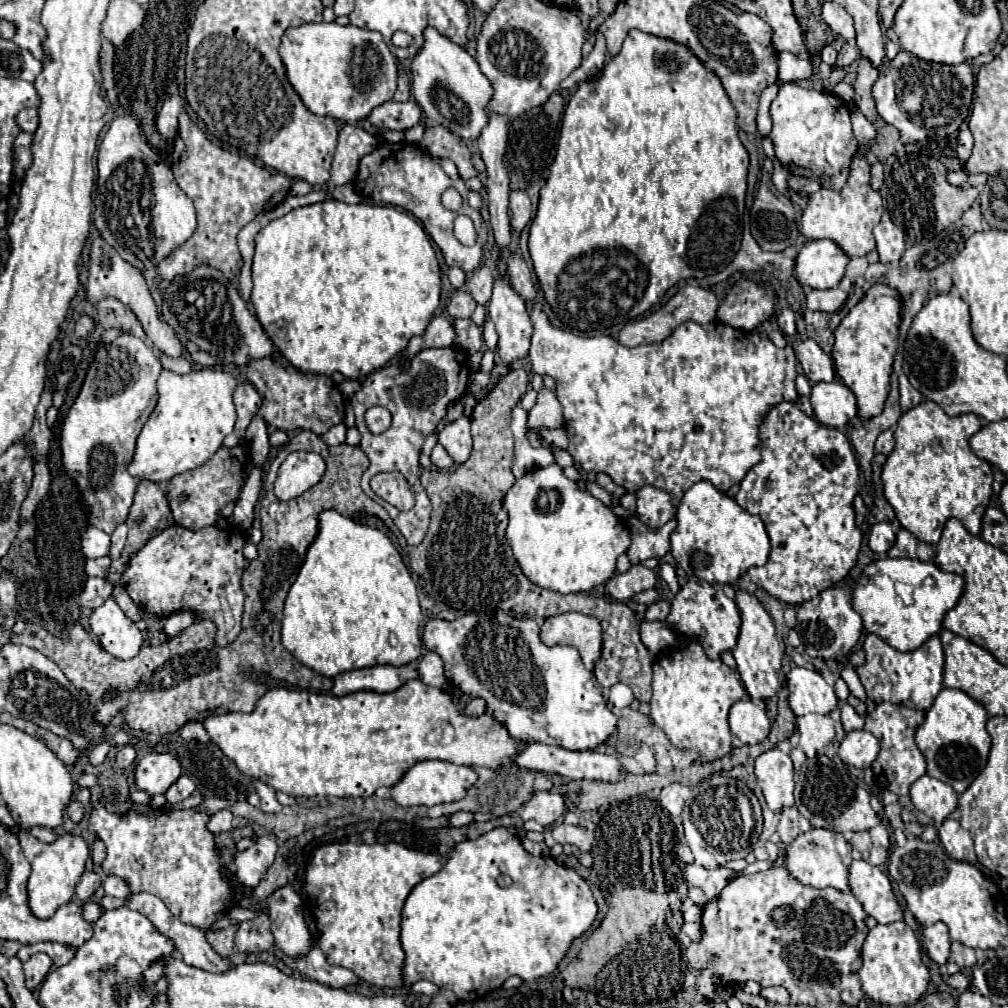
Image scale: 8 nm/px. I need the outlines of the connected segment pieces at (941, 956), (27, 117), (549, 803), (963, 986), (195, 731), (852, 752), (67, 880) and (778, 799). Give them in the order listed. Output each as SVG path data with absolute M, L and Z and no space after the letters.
M934 923L924 927L924 947L928 957L938 963L944 965L948 961L950 955L950 937L948 937L948 927L944 923Z
M24 109L24 111L20 111L20 115L18 115L18 125L22 127L22 131L34 133L34 131L38 129L38 123L40 123L38 109Z
M536 791L530 801L526 801L520 809L520 817L524 821L534 819L544 827L552 827L562 819L566 813L566 803L560 793L550 793L550 791Z
M956 973L956 975L952 975L952 977L948 979L948 985L950 985L952 989L966 991L966 989L970 989L972 981L970 981L970 977L968 977L968 975L964 975L964 973Z
M198 721L184 725L184 727L180 729L180 735L182 735L184 739L200 739L200 743L208 743L208 741L210 741L208 733L204 731L202 723L198 723Z
M850 731L840 743L838 757L856 769L868 769L880 753L878 739L870 731Z
M18 831L18 839L28 863L32 865L28 877L28 907L34 917L50 919L58 907L66 905L74 897L74 887L78 885L84 873L86 861L90 859L90 849L82 837L70 833L60 835L60 839L52 845L40 843L36 837L32 837L26 831Z
M770 749L756 757L754 773L758 787L772 811L782 811L782 807L794 805L794 765L788 753L782 749Z

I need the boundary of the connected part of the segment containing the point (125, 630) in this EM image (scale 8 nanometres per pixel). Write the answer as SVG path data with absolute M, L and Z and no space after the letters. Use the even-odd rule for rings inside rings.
M108 599L104 607L92 611L90 629L98 637L100 645L116 659L136 657L144 643L140 629L124 615L114 599Z

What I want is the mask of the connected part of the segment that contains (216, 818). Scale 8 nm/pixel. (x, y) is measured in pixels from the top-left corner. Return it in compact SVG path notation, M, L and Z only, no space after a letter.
M218 811L210 817L210 821L206 823L206 829L212 833L220 833L220 831L230 831L232 829L232 813L230 811Z

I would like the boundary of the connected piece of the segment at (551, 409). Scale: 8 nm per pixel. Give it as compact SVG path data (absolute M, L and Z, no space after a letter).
M540 389L536 405L528 411L528 423L526 423L526 437L532 447L542 445L540 429L556 429L562 427L562 407L556 399L556 393L550 389Z

